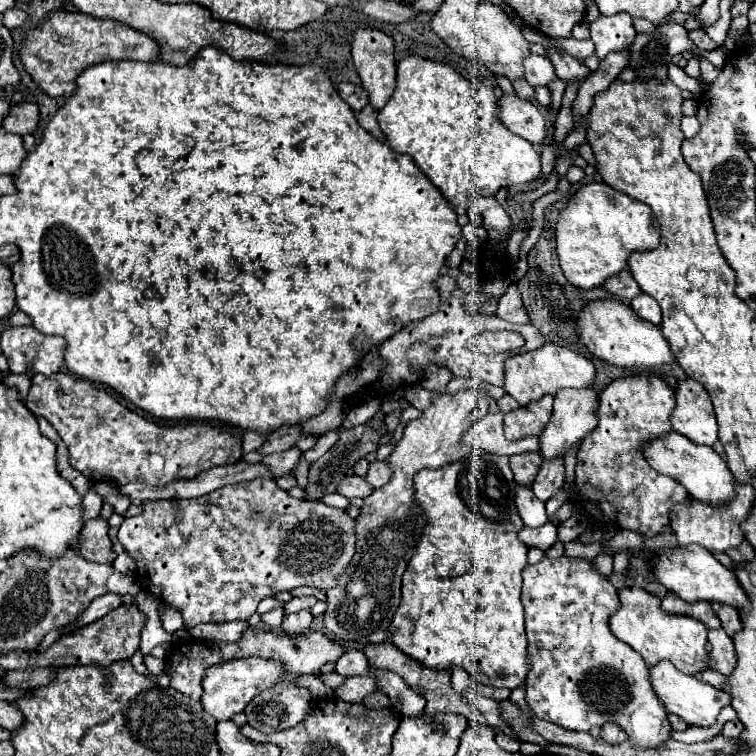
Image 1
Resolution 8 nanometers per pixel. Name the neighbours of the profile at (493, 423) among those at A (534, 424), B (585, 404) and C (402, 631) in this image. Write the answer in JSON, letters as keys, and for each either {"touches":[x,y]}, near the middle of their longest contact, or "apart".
{"A":{"touches":[513,440]},"B":{"touches":[539,444]},"C":{"touches":[496,454]}}

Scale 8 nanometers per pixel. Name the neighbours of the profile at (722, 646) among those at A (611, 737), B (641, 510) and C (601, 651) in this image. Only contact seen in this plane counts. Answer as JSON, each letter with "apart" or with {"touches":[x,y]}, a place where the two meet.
{"A":"apart","B":"apart","C":"apart"}

